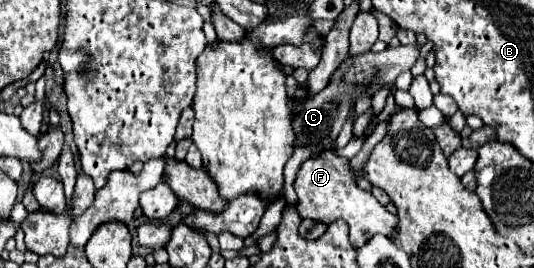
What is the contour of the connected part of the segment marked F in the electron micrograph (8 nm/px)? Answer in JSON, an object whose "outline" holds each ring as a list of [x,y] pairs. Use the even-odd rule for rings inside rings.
{"outline":[[[323,151],[319,157],[309,157],[307,161],[301,163],[299,171],[297,171],[297,177],[295,177],[295,193],[299,197],[299,203],[297,203],[297,211],[303,219],[315,219],[315,221],[323,221],[323,223],[333,223],[335,219],[343,219],[347,221],[349,225],[349,237],[351,237],[351,243],[353,247],[357,245],[363,245],[373,233],[383,233],[387,237],[391,237],[391,231],[397,227],[397,217],[391,215],[387,211],[387,207],[383,207],[371,193],[367,191],[361,191],[357,187],[357,183],[351,179],[349,175],[349,161],[345,157],[339,157],[335,155],[335,151]]]}

